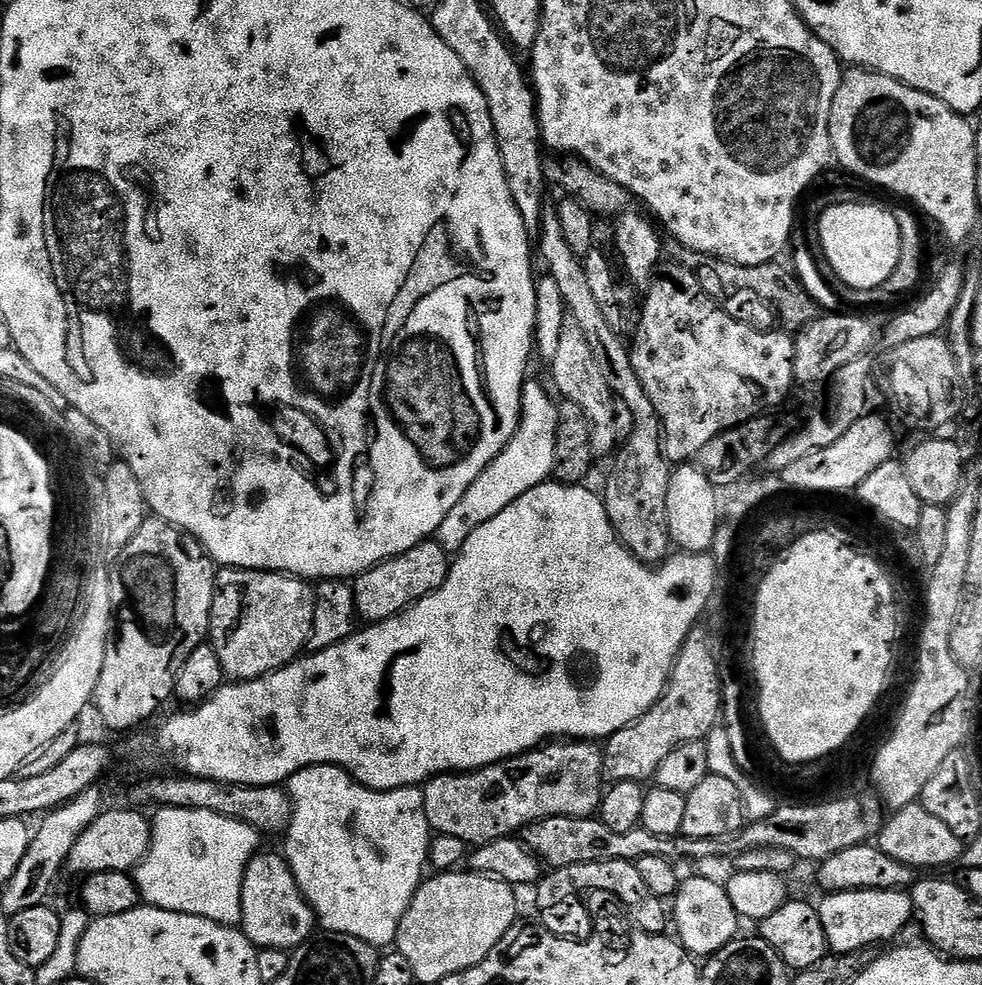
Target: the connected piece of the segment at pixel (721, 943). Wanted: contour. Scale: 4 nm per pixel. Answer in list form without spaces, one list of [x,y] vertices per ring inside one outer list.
[[[694,874],[691,878],[681,881],[680,888],[673,897],[672,920],[676,924],[679,943],[693,957],[710,958],[716,952],[737,937],[740,919],[733,903],[730,902],[727,887],[715,884]]]

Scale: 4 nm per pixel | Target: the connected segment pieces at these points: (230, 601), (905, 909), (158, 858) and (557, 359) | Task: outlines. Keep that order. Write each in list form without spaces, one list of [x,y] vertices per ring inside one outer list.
[[[221,567],[216,573],[216,589],[210,618],[210,643],[229,681],[256,680],[291,664],[309,647],[314,622],[316,593],[311,583],[283,572],[253,572],[250,568]]]
[[[858,890],[857,892],[829,892],[823,897],[824,901],[819,901],[820,917],[822,918],[822,930],[826,930],[828,947],[833,953],[857,952],[863,948],[881,946],[887,940],[892,940],[904,927],[908,920],[913,919],[912,898],[904,890]]]
[[[160,808],[151,821],[152,845],[142,863],[134,869],[134,879],[140,887],[140,899],[145,905],[171,912],[194,914],[229,926],[239,925],[242,918],[242,882],[246,866],[261,851],[261,833],[241,820],[226,818],[210,810],[197,808]]]
[[[565,322],[562,326],[562,338],[558,341],[558,350],[550,361],[550,368],[552,380],[556,383],[555,391],[560,391],[564,400],[580,406],[582,414],[588,419],[588,428],[592,431],[590,446],[593,453],[597,457],[604,456],[607,452],[608,455],[615,453],[618,447],[618,434],[615,430],[618,404],[602,370],[598,370],[598,362],[594,362],[594,354],[590,351],[590,342],[586,342],[586,334],[582,334],[575,323]]]

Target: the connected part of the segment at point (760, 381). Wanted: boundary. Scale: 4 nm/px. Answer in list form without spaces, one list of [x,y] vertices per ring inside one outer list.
[[[661,263],[646,291],[636,337],[632,344],[630,340],[632,365],[660,419],[660,449],[664,459],[669,465],[679,466],[699,457],[702,446],[706,446],[710,438],[718,438],[718,434],[737,428],[747,420],[763,417],[767,408],[778,407],[791,394],[796,384],[796,341],[787,331],[759,332],[723,312],[704,293],[699,278],[688,268]]]

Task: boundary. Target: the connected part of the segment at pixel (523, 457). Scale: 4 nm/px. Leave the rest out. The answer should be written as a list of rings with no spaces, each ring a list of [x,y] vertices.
[[[525,379],[524,382],[520,425],[514,438],[510,438],[510,442],[506,442],[502,454],[498,454],[498,458],[494,458],[494,462],[490,462],[490,466],[486,466],[486,470],[482,470],[482,474],[478,474],[478,478],[474,478],[474,486],[470,486],[470,490],[466,490],[466,494],[462,494],[462,498],[455,504],[454,510],[450,510],[450,514],[446,514],[442,526],[438,526],[434,539],[450,554],[459,552],[461,546],[466,542],[466,538],[470,538],[470,534],[474,534],[474,530],[478,530],[478,526],[486,526],[486,522],[490,522],[490,518],[498,518],[498,514],[502,514],[502,510],[506,510],[506,506],[510,506],[510,502],[522,498],[522,494],[526,494],[526,490],[534,490],[534,486],[545,483],[552,476],[554,442],[558,430],[558,404],[557,401],[552,401],[553,393],[551,391],[548,393],[538,381],[532,379]]]

